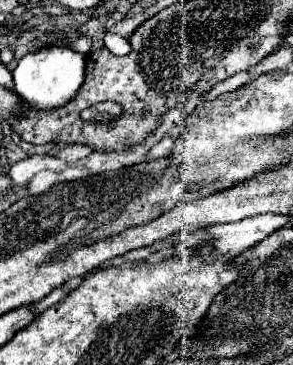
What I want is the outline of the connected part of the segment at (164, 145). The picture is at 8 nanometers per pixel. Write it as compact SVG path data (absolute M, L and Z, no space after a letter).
M163 138L155 148L149 150L149 154L147 154L145 160L157 160L157 158L169 156L171 150L173 150L173 146L175 146L175 142L177 142L177 138Z

